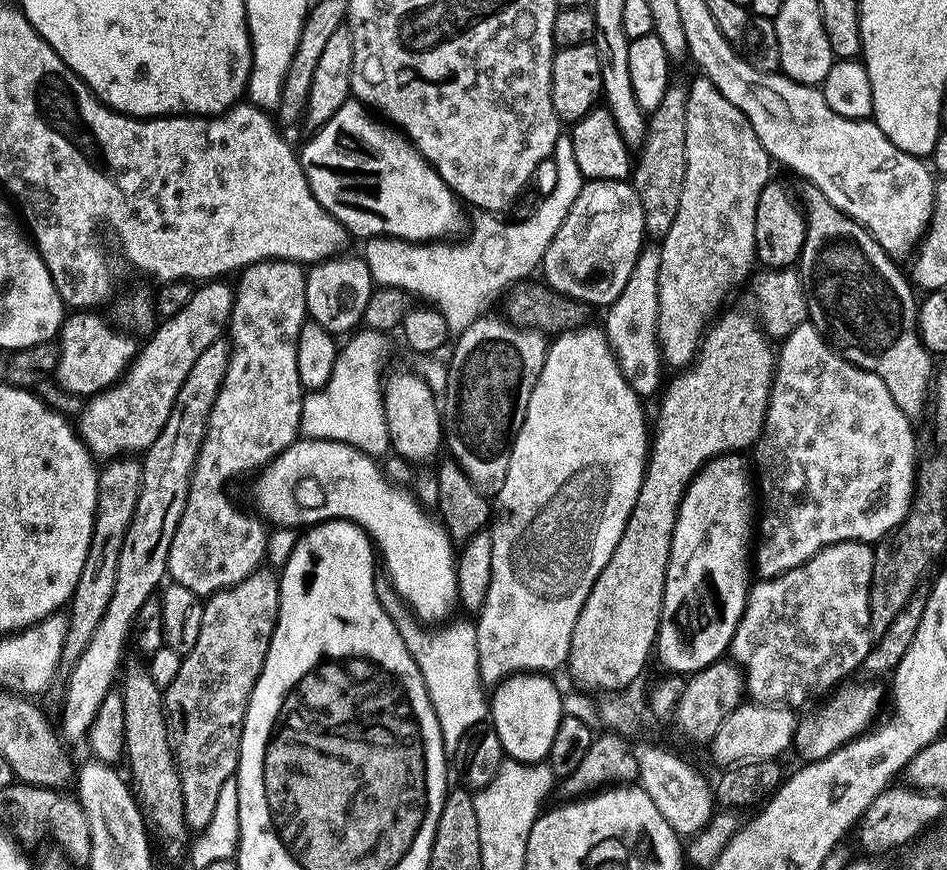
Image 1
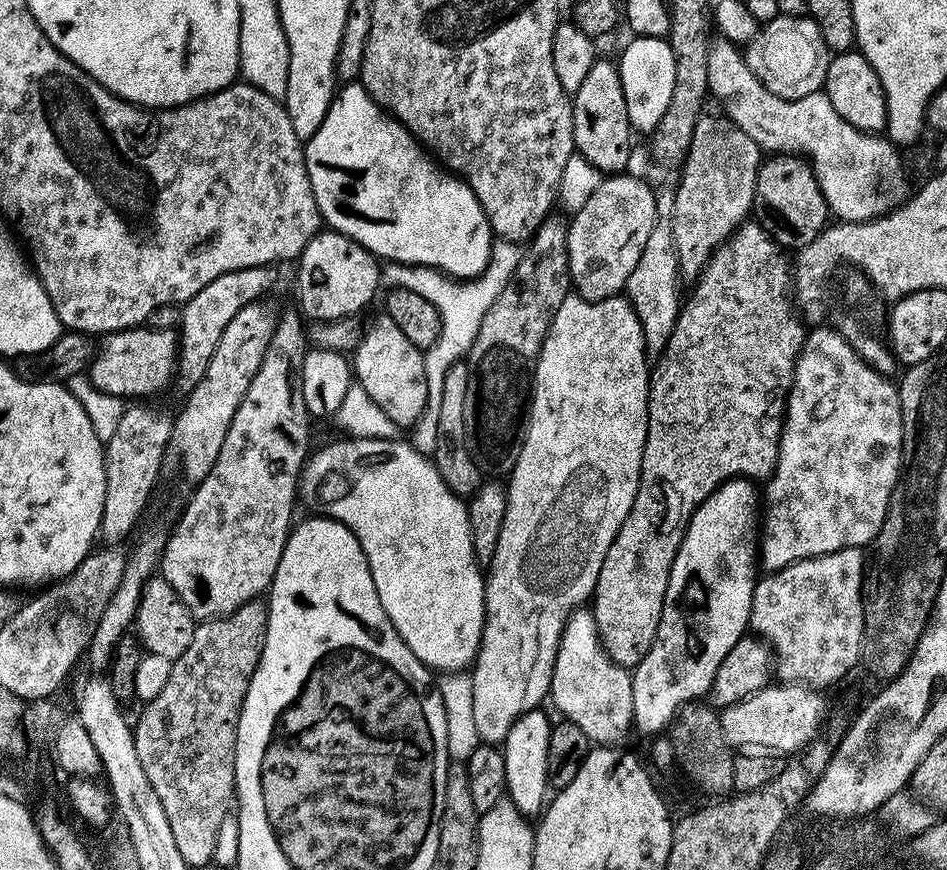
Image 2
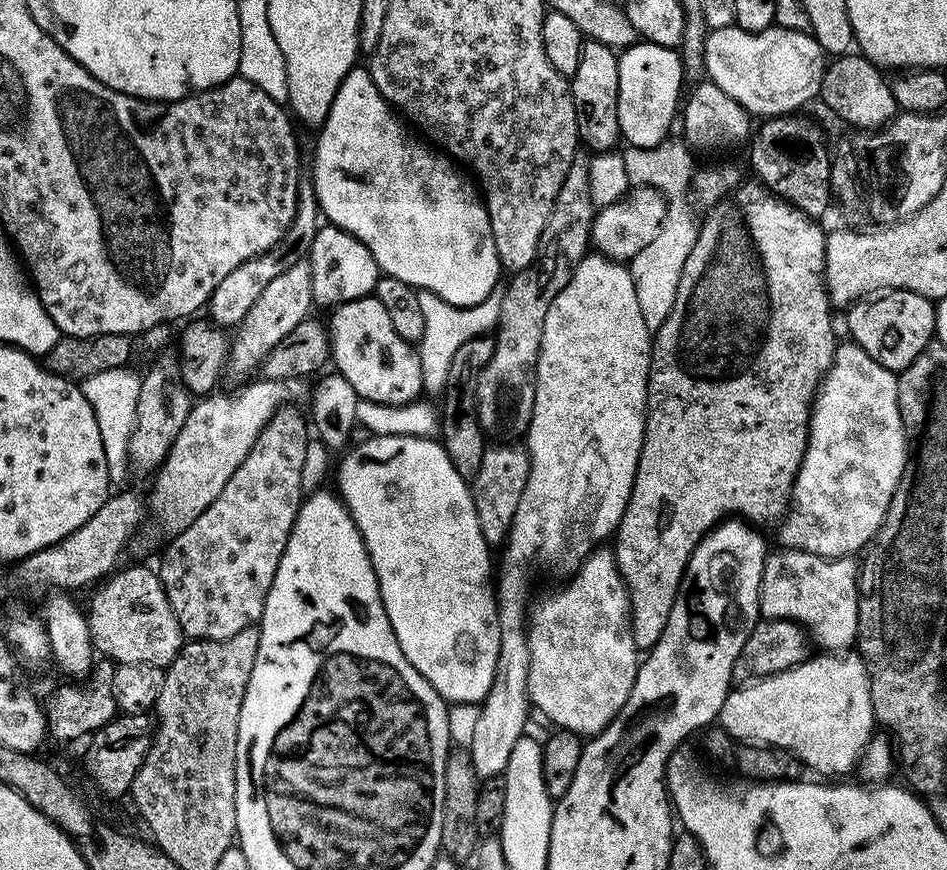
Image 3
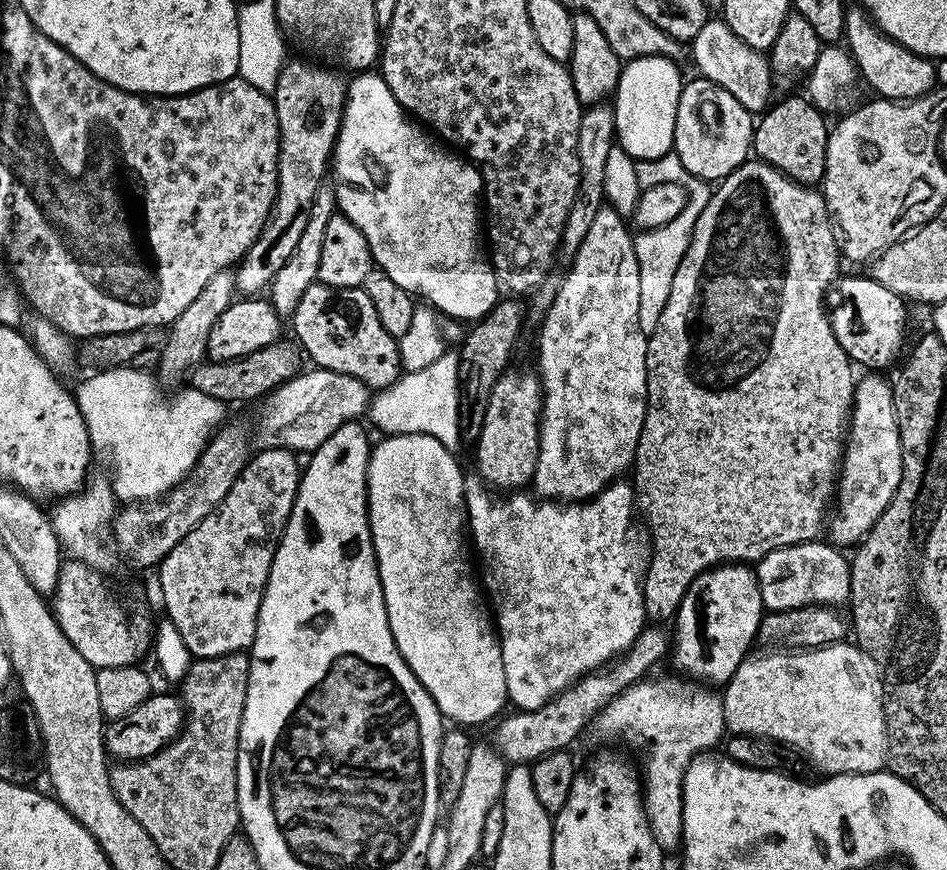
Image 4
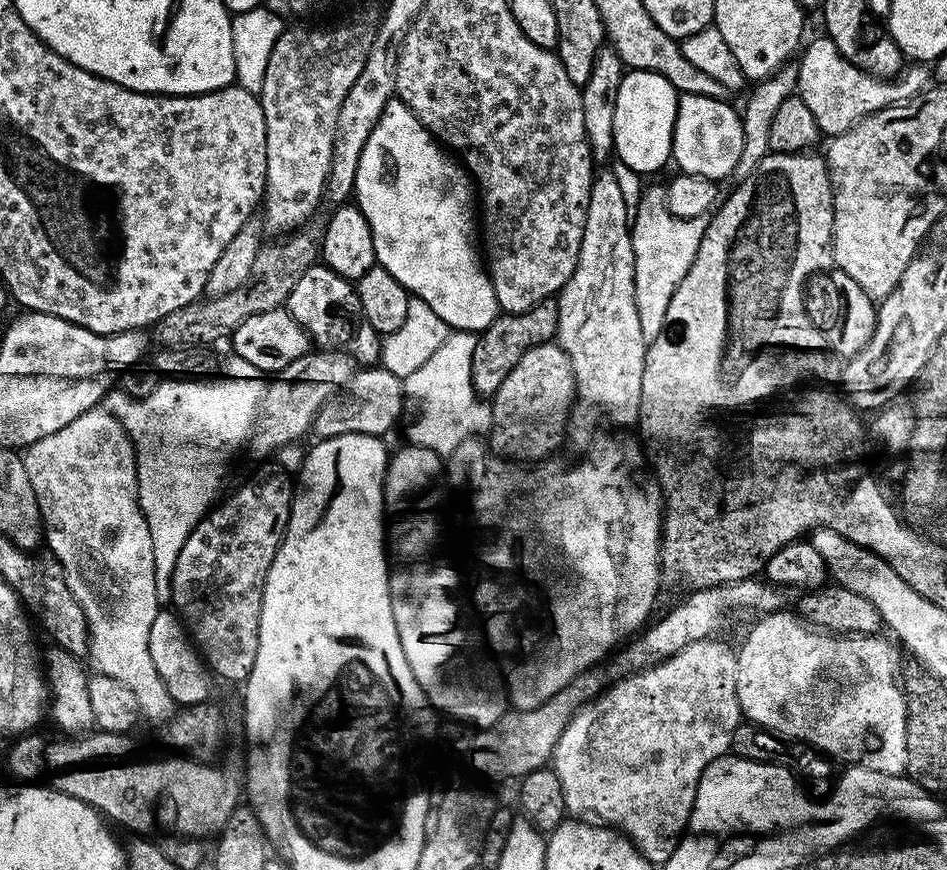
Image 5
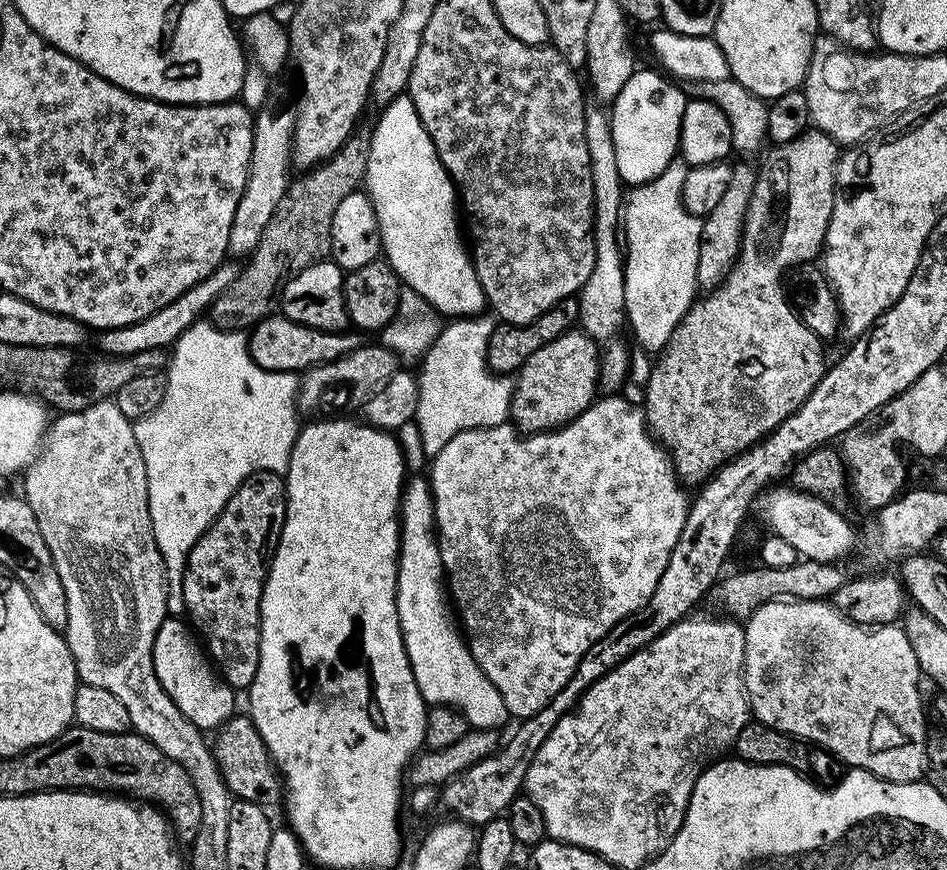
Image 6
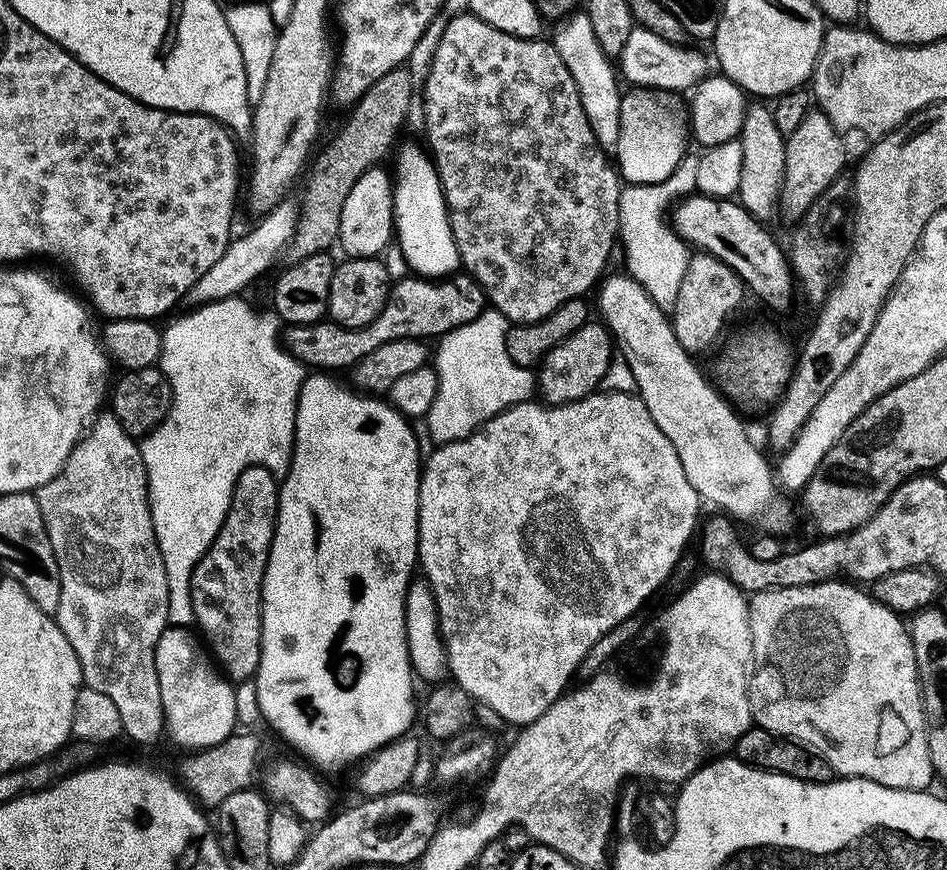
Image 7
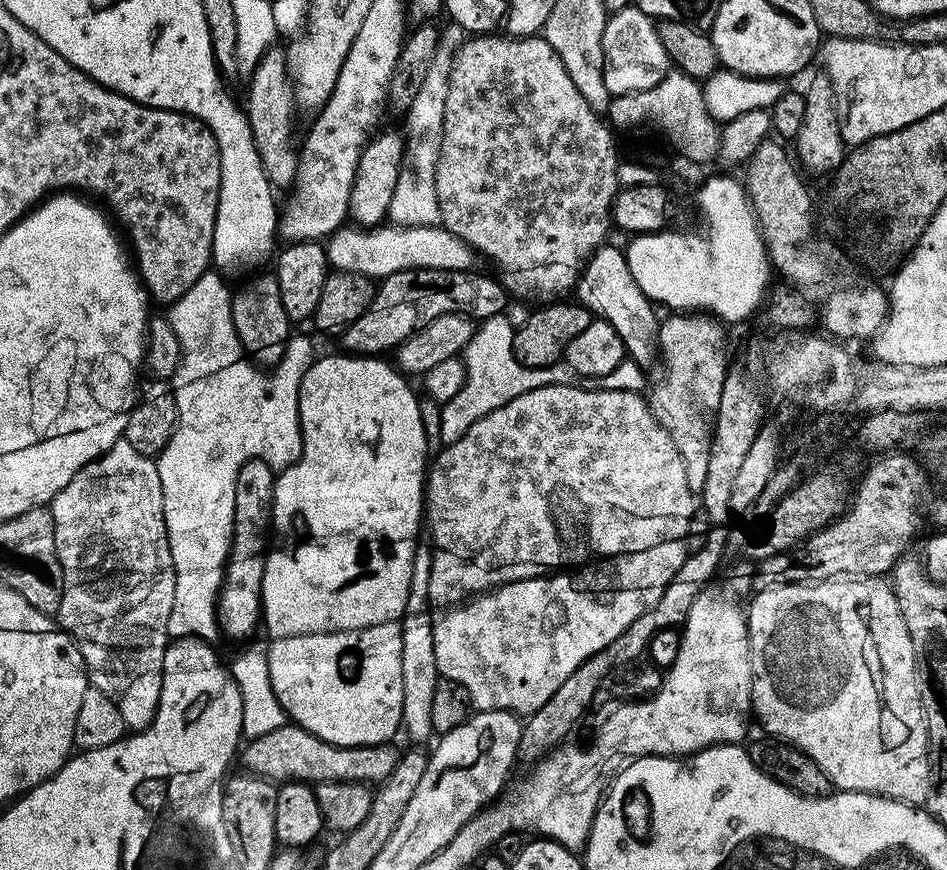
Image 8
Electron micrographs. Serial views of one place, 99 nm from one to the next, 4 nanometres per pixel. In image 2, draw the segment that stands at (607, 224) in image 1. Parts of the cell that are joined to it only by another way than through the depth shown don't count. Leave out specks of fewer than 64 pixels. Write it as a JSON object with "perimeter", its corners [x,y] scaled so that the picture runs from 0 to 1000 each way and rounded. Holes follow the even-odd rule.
{"perimeter":[[[646,200],[635,206],[631,218],[619,228],[614,239],[607,240],[600,259],[598,292],[600,293],[600,321],[607,339],[617,345],[639,345],[660,334],[674,297],[678,297],[678,283],[686,274],[686,264],[693,259],[693,222],[684,207],[676,207],[662,200]]]}

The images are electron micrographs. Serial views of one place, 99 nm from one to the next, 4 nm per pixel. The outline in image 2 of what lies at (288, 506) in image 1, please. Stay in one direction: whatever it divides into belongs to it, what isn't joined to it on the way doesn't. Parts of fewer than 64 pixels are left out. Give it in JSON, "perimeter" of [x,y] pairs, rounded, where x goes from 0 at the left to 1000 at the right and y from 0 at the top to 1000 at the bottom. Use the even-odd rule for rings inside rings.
{"perimeter":[[[362,503],[326,523],[317,543],[315,570],[328,587],[357,598],[378,618],[389,643],[391,660],[403,692],[403,701],[429,738],[429,743],[453,770],[486,775],[502,763],[511,723],[512,659],[503,643],[494,580],[473,562],[457,530],[422,503],[381,506]]]}

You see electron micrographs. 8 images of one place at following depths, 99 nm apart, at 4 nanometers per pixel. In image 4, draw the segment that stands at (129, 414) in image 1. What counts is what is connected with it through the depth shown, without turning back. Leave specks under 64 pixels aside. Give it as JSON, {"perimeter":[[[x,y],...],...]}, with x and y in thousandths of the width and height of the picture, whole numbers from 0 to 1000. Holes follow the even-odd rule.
{"perimeter":[[[305,68],[301,72],[297,83],[294,85],[293,99],[290,106],[286,109],[289,117],[289,126],[294,136],[294,149],[296,151],[296,176],[294,177],[294,214],[291,215],[291,230],[287,233],[287,247],[283,254],[279,256],[278,264],[272,269],[272,274],[266,279],[266,284],[258,291],[258,298],[252,300],[251,307],[248,309],[249,333],[254,341],[270,343],[276,339],[275,336],[286,328],[287,321],[294,315],[294,310],[298,310],[298,306],[302,306],[302,297],[306,297],[306,292],[310,292],[315,278],[319,274],[319,264],[323,264],[323,255],[327,252],[327,241],[332,237],[332,223],[336,223],[336,214],[343,210],[344,199],[348,193],[351,182],[351,171],[355,169],[355,155],[359,153],[359,136],[363,131],[363,116],[365,114],[365,92],[364,89],[359,89],[351,78],[341,78],[338,74],[324,74],[324,68],[319,69]]]}

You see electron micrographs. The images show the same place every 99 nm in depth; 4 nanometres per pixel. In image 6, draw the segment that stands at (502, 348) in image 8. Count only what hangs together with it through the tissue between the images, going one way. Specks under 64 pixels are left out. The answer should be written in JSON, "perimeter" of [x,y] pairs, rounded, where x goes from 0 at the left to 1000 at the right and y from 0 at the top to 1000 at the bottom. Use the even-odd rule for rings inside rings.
{"perimeter":[[[515,361],[482,366],[470,371],[465,387],[454,398],[442,420],[438,485],[445,497],[446,517],[452,526],[460,524],[463,517],[467,517],[479,499],[488,499],[488,494],[521,492],[537,482],[542,433],[525,431],[514,418],[514,395],[521,376],[521,364]]]}

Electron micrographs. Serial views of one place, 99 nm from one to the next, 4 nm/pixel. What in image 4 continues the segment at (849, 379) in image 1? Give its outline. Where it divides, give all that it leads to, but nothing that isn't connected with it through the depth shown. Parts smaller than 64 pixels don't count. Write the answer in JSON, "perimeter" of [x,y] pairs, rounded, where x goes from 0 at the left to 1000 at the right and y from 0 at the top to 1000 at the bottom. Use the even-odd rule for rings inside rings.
{"perimeter":[[[912,430],[912,432],[903,438],[902,449],[900,452],[900,471],[898,475],[898,486],[893,498],[893,509],[891,513],[891,522],[887,530],[885,539],[885,555],[881,561],[881,584],[887,587],[887,593],[878,594],[876,598],[876,611],[879,607],[879,617],[876,617],[878,624],[883,628],[892,628],[891,625],[900,625],[899,628],[907,626],[908,622],[916,616],[918,609],[927,600],[927,595],[936,586],[936,582],[944,572],[944,568],[948,563],[948,554],[952,554],[952,517],[950,516],[950,495],[948,494],[948,485],[946,484],[946,472],[944,471],[944,462],[942,461],[942,444],[936,436],[932,437],[932,431],[929,430]]]}

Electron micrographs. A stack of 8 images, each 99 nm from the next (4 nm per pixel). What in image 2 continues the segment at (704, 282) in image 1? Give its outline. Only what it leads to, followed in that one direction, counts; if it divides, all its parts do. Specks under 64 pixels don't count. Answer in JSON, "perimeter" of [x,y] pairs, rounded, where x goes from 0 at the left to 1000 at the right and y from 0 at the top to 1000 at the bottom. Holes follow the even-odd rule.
{"perimeter":[[[740,131],[735,137],[733,159],[727,164],[720,197],[717,199],[718,213],[713,213],[710,226],[710,272],[714,284],[714,300],[718,307],[718,317],[727,321],[727,324],[738,318],[756,284],[791,252],[798,232],[796,214],[805,183],[805,171],[798,167],[796,159],[789,156],[768,132],[748,132]]]}

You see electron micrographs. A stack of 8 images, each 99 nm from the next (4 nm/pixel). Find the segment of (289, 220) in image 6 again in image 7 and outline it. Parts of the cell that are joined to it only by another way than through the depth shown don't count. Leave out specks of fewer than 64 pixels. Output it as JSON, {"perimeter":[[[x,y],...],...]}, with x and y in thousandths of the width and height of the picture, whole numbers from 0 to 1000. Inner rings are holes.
{"perimeter":[[[423,76],[412,80],[412,85],[403,85],[399,94],[390,99],[389,105],[380,109],[380,114],[371,121],[367,143],[359,147],[359,153],[351,163],[333,180],[325,208],[321,211],[321,231],[316,231],[313,251],[313,269],[302,286],[305,300],[327,297],[337,290],[346,290],[357,277],[357,255],[361,251],[361,232],[365,232],[365,223],[374,215],[374,209],[382,205],[386,195],[398,192],[401,184],[414,170],[422,146],[427,147],[433,117],[437,114],[437,95],[433,80]]]}

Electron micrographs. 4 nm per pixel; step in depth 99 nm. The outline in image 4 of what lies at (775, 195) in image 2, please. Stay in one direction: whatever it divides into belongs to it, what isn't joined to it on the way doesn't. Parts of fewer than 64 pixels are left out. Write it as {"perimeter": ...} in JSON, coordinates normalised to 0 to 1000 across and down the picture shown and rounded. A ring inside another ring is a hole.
{"perimeter":[[[832,108],[829,115],[824,115],[814,121],[797,139],[797,147],[794,156],[793,174],[796,176],[797,183],[805,184],[809,189],[815,189],[820,195],[827,198],[829,202],[833,202],[843,211],[850,214],[862,214],[869,208],[870,197],[872,195],[872,168],[874,167],[874,153],[876,143],[871,130],[857,121],[857,116],[852,109],[836,110],[841,108]]]}

